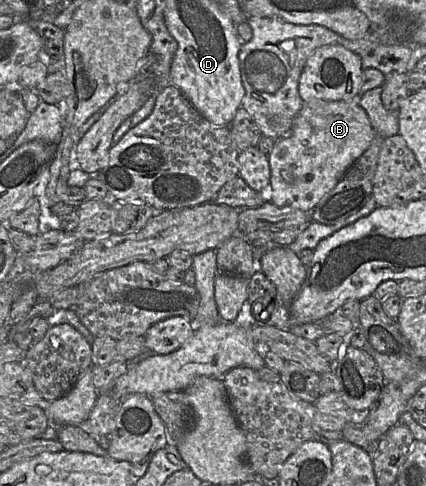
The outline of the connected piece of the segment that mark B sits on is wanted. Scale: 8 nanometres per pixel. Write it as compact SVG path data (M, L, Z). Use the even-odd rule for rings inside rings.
M358 100L323 101L316 105L305 105L303 112L288 130L275 139L268 156L271 170L270 184L266 192L268 201L278 207L292 207L310 212L337 185L373 140L372 122Z

